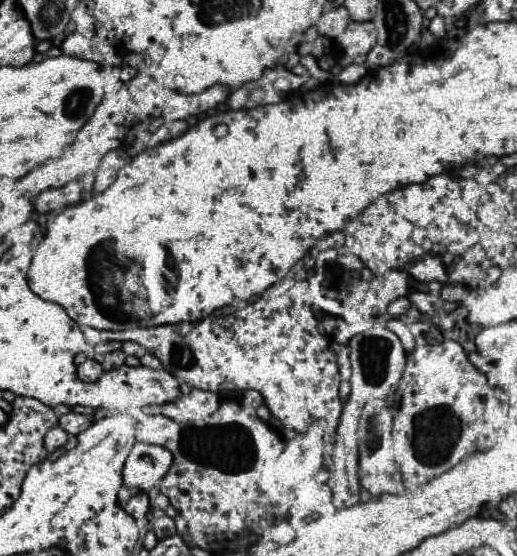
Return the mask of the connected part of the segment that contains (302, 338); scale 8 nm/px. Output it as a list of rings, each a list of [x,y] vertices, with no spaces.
[[[294,292],[282,296],[262,296],[256,302],[246,304],[244,308],[236,310],[230,316],[208,316],[196,322],[184,322],[174,326],[156,326],[156,328],[134,328],[124,332],[106,332],[94,328],[82,328],[88,344],[98,344],[104,340],[134,340],[144,346],[150,354],[162,360],[164,368],[172,372],[180,382],[188,382],[194,388],[202,390],[246,390],[254,388],[264,396],[264,404],[271,415],[281,421],[283,428],[293,429],[296,432],[306,432],[306,428],[314,420],[322,420],[322,424],[332,430],[340,418],[342,400],[338,394],[340,374],[336,356],[328,348],[326,338],[320,334],[320,324],[308,304],[304,304]]]

